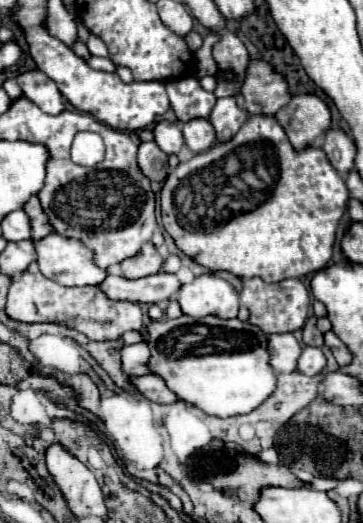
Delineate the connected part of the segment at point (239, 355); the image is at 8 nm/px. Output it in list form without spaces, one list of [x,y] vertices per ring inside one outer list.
[[[215,316],[151,322],[147,326],[151,370],[161,376],[181,400],[209,416],[229,418],[259,408],[277,388],[279,374],[269,362],[269,338],[251,322]]]

